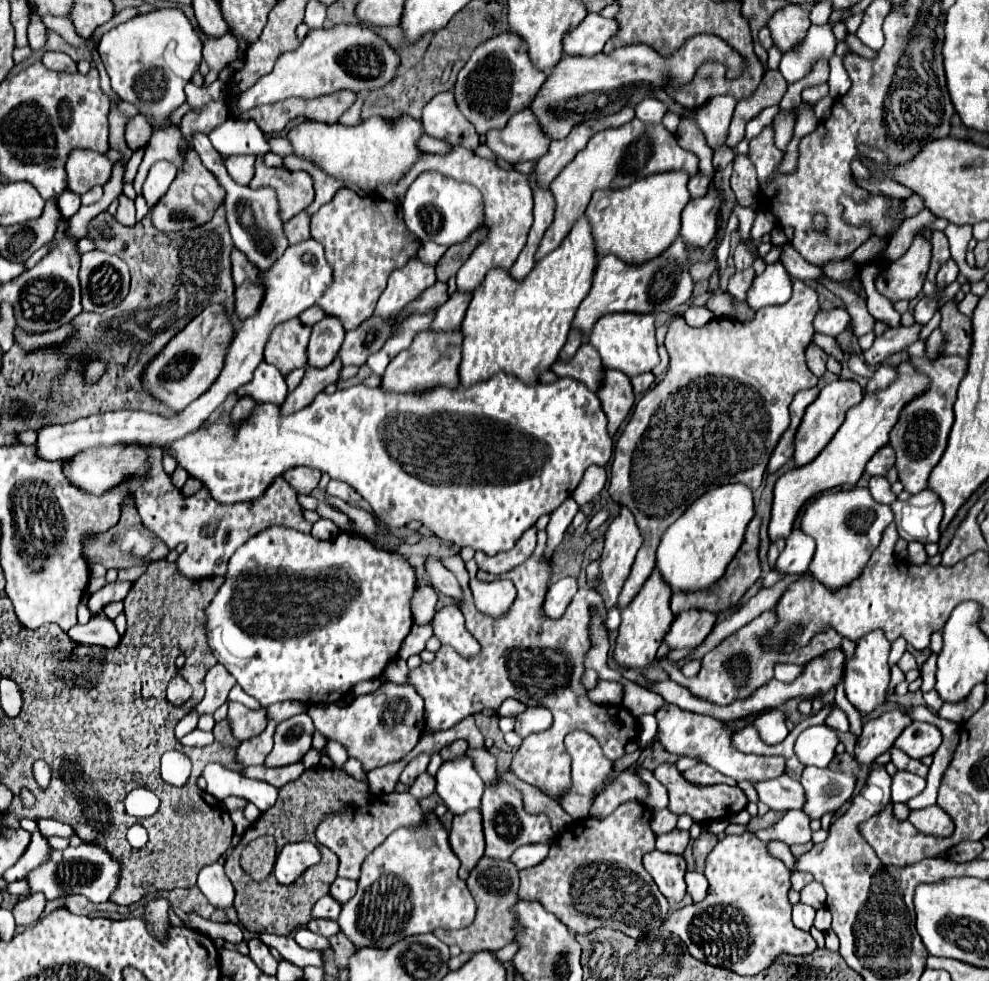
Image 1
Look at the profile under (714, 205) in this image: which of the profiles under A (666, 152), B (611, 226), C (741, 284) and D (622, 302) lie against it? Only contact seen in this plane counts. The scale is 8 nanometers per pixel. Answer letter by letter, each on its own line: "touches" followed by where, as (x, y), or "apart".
A: apart
B: touches (680, 217)
C: apart
D: touches (684, 242)

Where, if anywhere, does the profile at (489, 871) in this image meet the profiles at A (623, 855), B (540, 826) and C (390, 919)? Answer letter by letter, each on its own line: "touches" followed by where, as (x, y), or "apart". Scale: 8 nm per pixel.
A: touches (519, 885)
B: touches (496, 858)
C: touches (473, 915)

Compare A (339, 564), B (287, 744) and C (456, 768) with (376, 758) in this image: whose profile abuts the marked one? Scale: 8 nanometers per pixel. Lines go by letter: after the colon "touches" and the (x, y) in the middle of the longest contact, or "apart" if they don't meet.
A: touches (322, 702)
B: touches (312, 719)
C: apart

